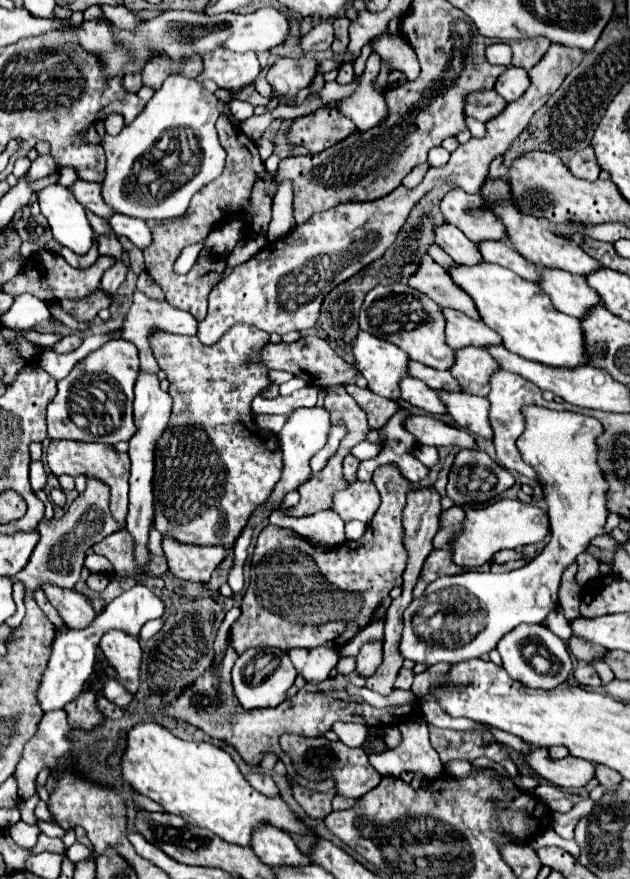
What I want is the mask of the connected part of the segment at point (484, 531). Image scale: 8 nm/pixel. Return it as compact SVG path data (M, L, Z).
M502 498L488 508L466 512L464 530L454 540L454 546L452 546L452 560L460 566L478 568L484 562L490 562L492 554L496 554L498 550L520 548L520 546L526 546L526 544L542 542L548 536L548 532L550 532L548 516L546 516L544 510L540 510L532 504L522 504L520 500Z

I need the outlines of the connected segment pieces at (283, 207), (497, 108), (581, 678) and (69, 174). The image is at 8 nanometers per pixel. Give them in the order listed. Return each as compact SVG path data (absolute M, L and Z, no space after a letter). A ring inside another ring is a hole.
M286 182L286 184L280 184L280 188L274 196L268 240L276 242L276 240L288 236L294 228L296 228L296 222L294 222L294 216L292 216L292 188Z
M476 92L468 96L466 116L472 116L480 122L488 122L496 118L506 108L506 102L496 92Z
M578 666L574 670L574 678L582 684L582 686L590 686L590 688L598 688L602 682L600 682L600 676L594 672L592 666Z
M64 167L59 171L59 179L57 183L68 187L78 179L78 175L72 167Z

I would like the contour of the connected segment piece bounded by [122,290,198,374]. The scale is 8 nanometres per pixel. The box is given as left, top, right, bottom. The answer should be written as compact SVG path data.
M140 290L134 292L134 304L130 306L126 318L124 318L124 324L122 324L122 338L124 340L130 340L138 346L138 352L140 352L140 370L142 372L148 372L148 374L156 374L158 372L158 366L156 366L156 360L152 356L152 350L148 346L148 336L152 330L166 330L166 332L172 332L172 334L186 334L186 336L195 336L197 334L198 321L194 320L188 312L184 310L178 310L178 308L172 308L168 302L156 302L156 300L150 300L148 296L144 296Z

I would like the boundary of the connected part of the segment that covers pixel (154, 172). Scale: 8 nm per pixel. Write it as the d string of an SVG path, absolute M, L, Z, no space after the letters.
M178 74L168 76L168 80L150 98L150 102L140 112L140 116L136 116L132 124L124 126L124 130L118 136L106 136L102 142L108 158L102 192L108 204L120 214L142 218L142 220L148 218L170 220L184 214L190 204L190 198L206 184L216 180L224 170L226 154L224 148L220 148L220 140L214 128L218 116L220 116L218 98L206 92L202 84Z

